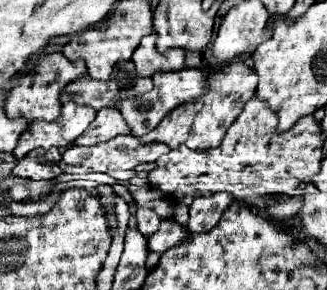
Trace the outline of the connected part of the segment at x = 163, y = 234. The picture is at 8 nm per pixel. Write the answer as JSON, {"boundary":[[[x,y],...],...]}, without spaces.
{"boundary":[[[161,220],[159,230],[157,230],[153,236],[147,238],[149,250],[151,250],[151,252],[157,252],[157,254],[163,254],[165,250],[173,248],[177,242],[185,240],[187,236],[189,236],[187,228],[179,226],[179,224],[173,222],[173,220]]]}

